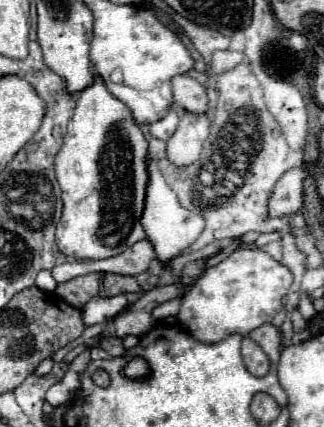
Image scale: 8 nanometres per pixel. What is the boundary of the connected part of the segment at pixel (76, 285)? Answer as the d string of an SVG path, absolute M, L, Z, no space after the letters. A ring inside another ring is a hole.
M90 273L90 275L82 275L82 277L74 277L66 283L60 283L56 287L56 293L70 303L72 307L84 307L94 295L98 295L100 289L100 281L104 279L104 273Z

